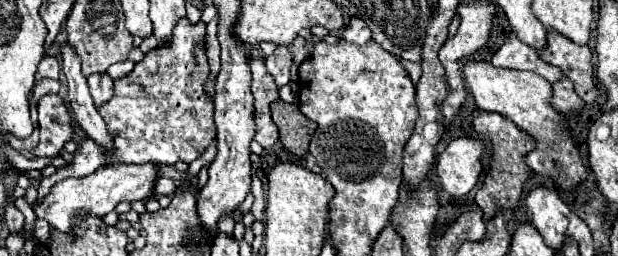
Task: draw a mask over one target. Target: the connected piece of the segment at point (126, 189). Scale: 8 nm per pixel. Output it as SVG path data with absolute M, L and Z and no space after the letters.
M115 164L103 166L87 178L65 178L53 186L51 194L35 208L35 214L55 226L59 232L73 230L73 214L77 210L87 210L93 216L109 214L119 202L147 200L153 196L157 182L157 164Z

